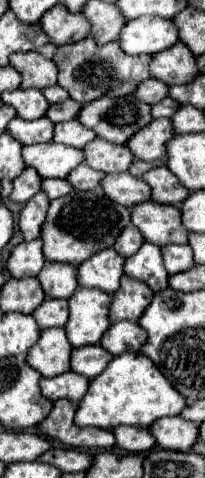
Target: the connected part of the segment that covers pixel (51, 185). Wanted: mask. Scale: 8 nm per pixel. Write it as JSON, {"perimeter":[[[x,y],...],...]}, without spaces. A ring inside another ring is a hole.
{"perimeter":[[[44,179],[42,181],[42,191],[46,193],[48,199],[56,199],[56,197],[68,195],[72,191],[72,187],[66,179]]]}

